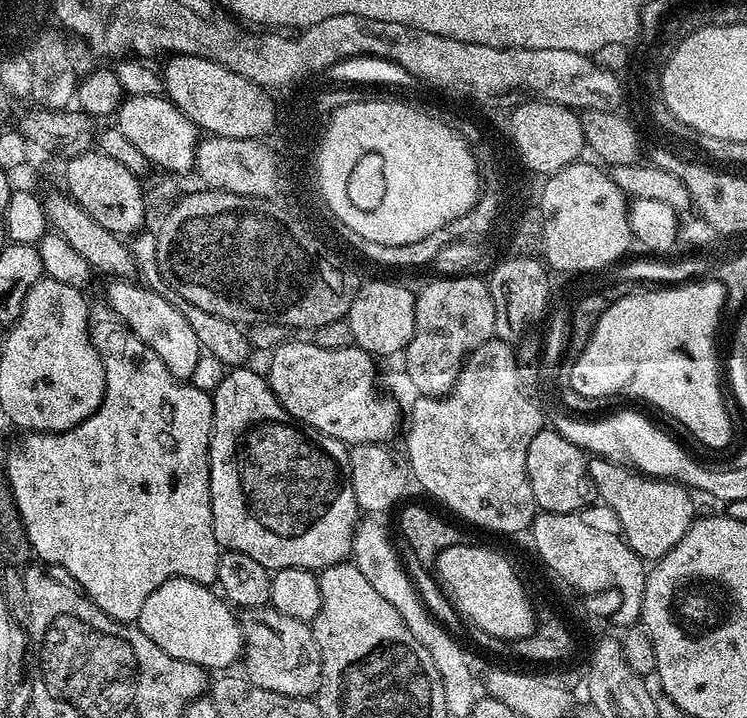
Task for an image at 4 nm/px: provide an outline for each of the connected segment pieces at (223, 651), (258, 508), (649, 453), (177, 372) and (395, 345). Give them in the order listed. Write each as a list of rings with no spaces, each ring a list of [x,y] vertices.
[[[175,576],[173,580],[162,582],[152,591],[150,598],[146,598],[146,602],[142,602],[138,626],[144,631],[146,638],[150,638],[150,642],[154,642],[159,648],[166,650],[166,654],[170,654],[170,658],[178,658],[182,662],[194,662],[205,670],[231,669],[228,667],[235,660],[237,663],[241,659],[244,651],[244,635],[240,632],[237,613],[215,591],[213,591],[214,593],[212,591],[213,589],[209,585],[199,584],[181,576]]]
[[[252,366],[225,371],[211,398],[210,506],[214,538],[221,549],[250,554],[254,562],[262,562],[269,570],[323,570],[345,563],[352,555],[352,535],[358,523],[354,486],[350,482],[349,445],[296,421],[280,405],[267,379]]]
[[[616,412],[613,416],[601,415],[601,420],[575,420],[572,416],[553,415],[551,427],[555,428],[566,442],[583,448],[585,453],[600,458],[611,458],[631,466],[635,471],[653,478],[667,478],[687,486],[689,489],[705,488],[706,491],[720,492],[724,488],[724,476],[720,472],[707,472],[696,460],[691,460],[662,429],[651,424],[636,412]]]
[[[116,278],[110,284],[112,285],[108,288],[108,304],[116,311],[113,313],[123,320],[135,336],[142,338],[142,342],[146,342],[146,346],[150,346],[150,350],[154,350],[154,354],[162,358],[162,362],[166,362],[166,370],[170,370],[174,379],[191,381],[191,374],[194,373],[194,366],[202,349],[190,322],[186,322],[186,318],[182,318],[182,314],[178,314],[178,310],[174,310],[174,306],[166,302],[166,298],[145,288],[143,283],[133,282],[128,278]]]
[[[372,280],[355,289],[352,305],[346,317],[355,347],[371,352],[373,357],[403,353],[414,338],[416,298],[413,289],[404,284],[391,284],[388,280]]]

